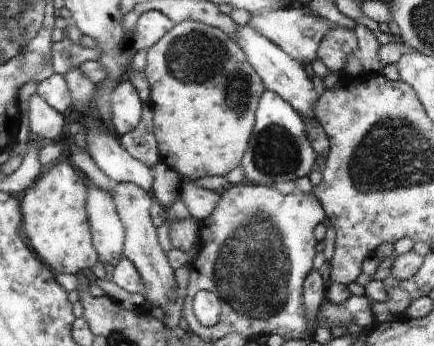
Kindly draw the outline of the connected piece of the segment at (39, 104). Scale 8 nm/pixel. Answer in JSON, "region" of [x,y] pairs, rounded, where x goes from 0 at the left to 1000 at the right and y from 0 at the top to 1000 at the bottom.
{"region":[[[85,269],[67,283],[67,373],[74,387],[101,396],[108,408],[134,408],[152,390],[152,353],[143,327],[127,321],[106,292],[94,286]]]}

